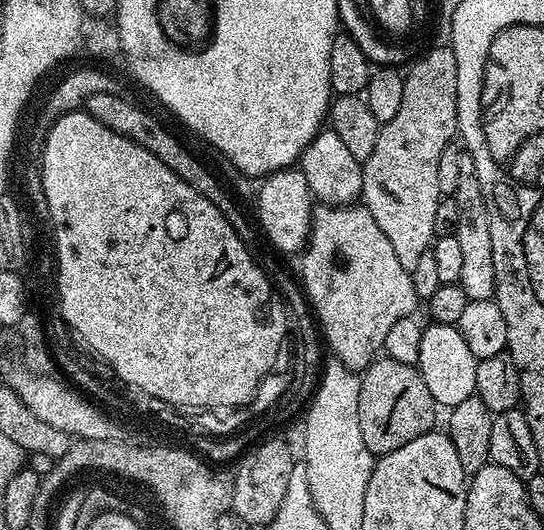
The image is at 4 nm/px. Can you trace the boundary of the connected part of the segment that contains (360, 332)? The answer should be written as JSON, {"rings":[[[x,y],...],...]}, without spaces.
{"rings":[[[319,205],[311,213],[311,236],[307,238],[307,246],[302,252],[303,281],[302,290],[309,300],[310,310],[317,320],[318,330],[327,338],[331,351],[338,362],[343,363],[351,371],[359,373],[374,363],[383,350],[385,336],[389,328],[401,321],[401,317],[415,315],[417,296],[414,291],[411,272],[397,261],[397,253],[393,253],[393,245],[389,245],[389,237],[381,233],[377,221],[373,221],[373,213],[362,205]]]}

